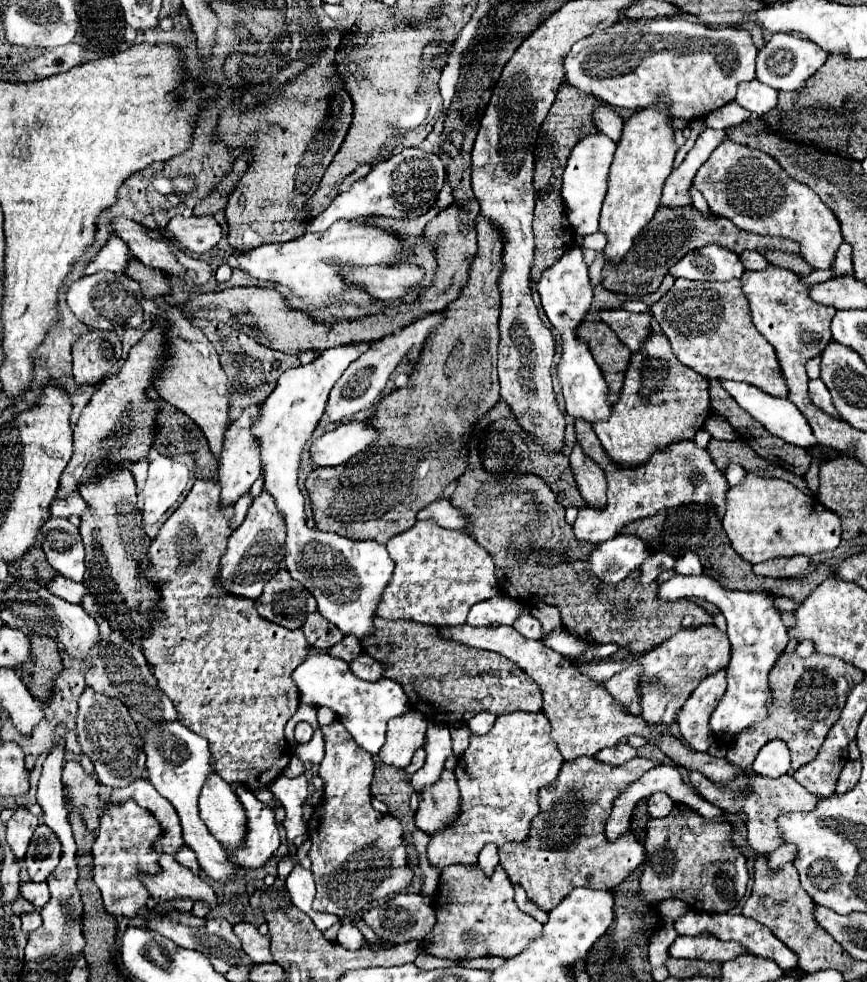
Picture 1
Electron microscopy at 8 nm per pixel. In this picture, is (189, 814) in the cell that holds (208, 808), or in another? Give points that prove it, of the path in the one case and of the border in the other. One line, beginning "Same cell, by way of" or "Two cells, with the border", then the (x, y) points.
Two cells, with the border (216, 774), (211, 775), (200, 790), (198, 798), (199, 817), (207, 826), (209, 833), (223, 846), (226, 852)

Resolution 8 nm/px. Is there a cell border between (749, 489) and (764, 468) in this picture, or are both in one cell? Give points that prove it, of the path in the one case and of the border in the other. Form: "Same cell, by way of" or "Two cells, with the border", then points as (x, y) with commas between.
Two cells, with the border (748, 474), (752, 473), (768, 478), (781, 478), (795, 485), (803, 493), (807, 493), (807, 495), (812, 494)

